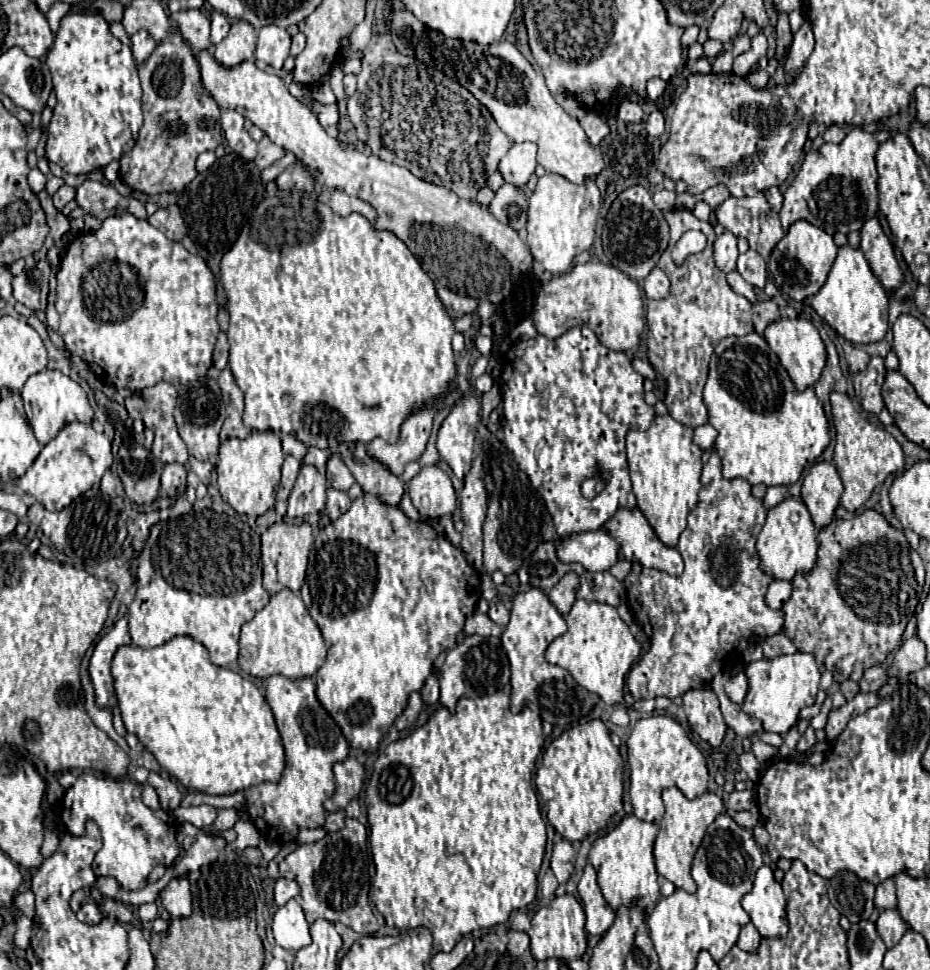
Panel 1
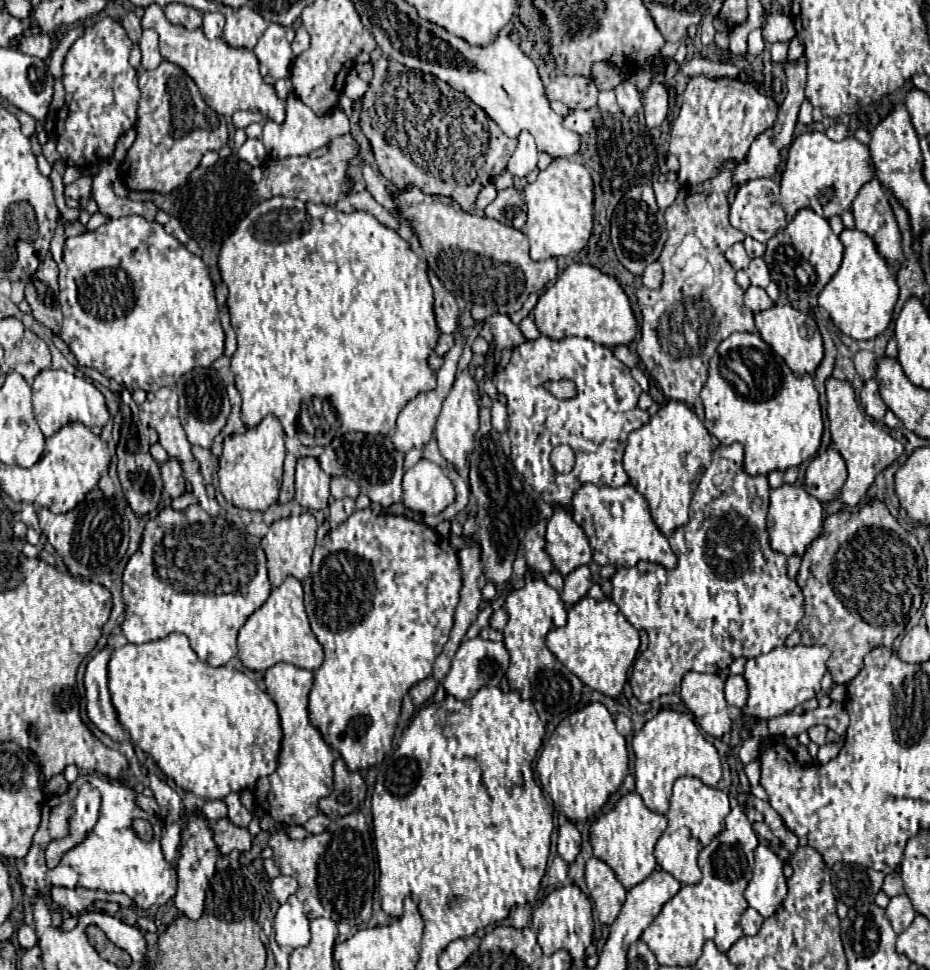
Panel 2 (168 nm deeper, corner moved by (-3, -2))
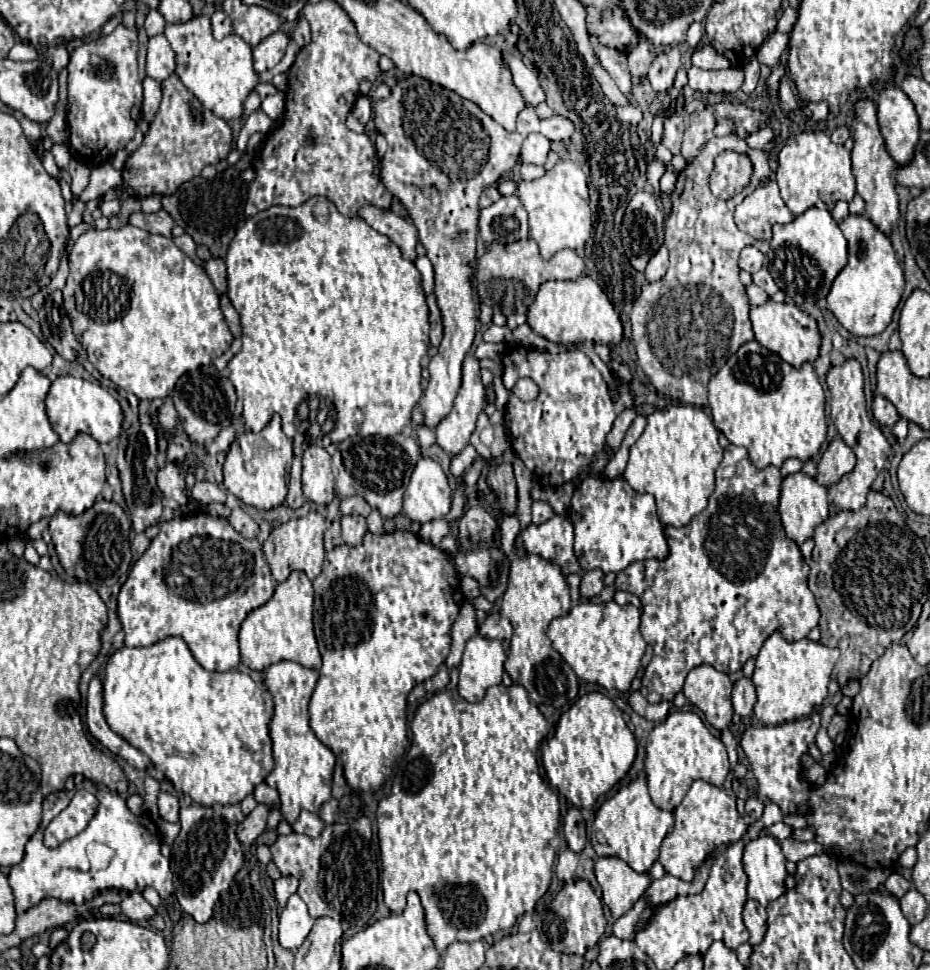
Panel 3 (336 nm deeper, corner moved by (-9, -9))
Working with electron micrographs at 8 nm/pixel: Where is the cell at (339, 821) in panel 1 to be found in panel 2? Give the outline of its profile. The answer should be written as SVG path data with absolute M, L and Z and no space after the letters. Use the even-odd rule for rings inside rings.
M318 814L318 816L314 816L312 820L308 820L304 828L306 828L308 832L312 832L312 834L322 834L322 832L328 828L328 824L330 824L330 818L328 818L326 814Z

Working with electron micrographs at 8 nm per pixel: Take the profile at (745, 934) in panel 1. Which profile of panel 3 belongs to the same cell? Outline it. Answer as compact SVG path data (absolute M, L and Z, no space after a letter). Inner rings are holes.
M748 899L744 905L744 923L750 931L750 945L758 945L766 933L766 909L758 901Z

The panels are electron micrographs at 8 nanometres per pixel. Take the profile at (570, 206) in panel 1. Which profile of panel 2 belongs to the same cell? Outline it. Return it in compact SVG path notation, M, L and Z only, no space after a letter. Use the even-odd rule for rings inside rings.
M556 158L546 170L538 174L538 180L524 190L524 202L528 206L528 220L522 232L530 240L530 258L568 258L586 248L594 224L594 182L590 170L578 160Z

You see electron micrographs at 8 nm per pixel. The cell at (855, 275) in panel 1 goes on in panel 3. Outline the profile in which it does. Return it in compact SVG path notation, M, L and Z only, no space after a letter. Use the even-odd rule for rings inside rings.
M864 213L844 217L840 221L840 229L848 241L848 263L832 283L828 309L852 335L870 337L882 333L892 321L894 309L904 291L902 263L896 259L890 239Z

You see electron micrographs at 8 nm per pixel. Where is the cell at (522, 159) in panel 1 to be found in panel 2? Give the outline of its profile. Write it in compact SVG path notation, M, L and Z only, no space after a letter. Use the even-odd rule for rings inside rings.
M522 132L518 136L518 146L514 150L514 154L510 156L508 160L508 172L512 176L528 176L534 168L536 168L536 162L538 162L538 148L536 148L536 142L532 138L532 134L528 132Z

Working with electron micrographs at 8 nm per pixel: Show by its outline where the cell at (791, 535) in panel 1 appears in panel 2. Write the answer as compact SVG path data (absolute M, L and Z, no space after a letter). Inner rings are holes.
M782 484L780 488L770 492L770 508L766 516L770 548L784 554L784 556L804 556L808 546L822 534L824 522L824 508L822 504L812 498L802 486L788 486Z

